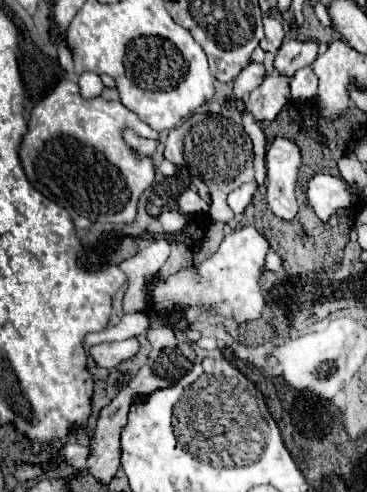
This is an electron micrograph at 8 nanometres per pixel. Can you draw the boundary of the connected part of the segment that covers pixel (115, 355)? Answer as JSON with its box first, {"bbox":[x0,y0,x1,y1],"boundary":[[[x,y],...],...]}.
{"bbox":[89,338,139,368],"boundary":[[[129,338],[123,342],[105,342],[105,344],[97,344],[89,350],[89,354],[93,356],[93,360],[101,366],[101,368],[115,368],[119,366],[123,360],[131,360],[137,352],[139,352],[139,340],[137,338]]]}

